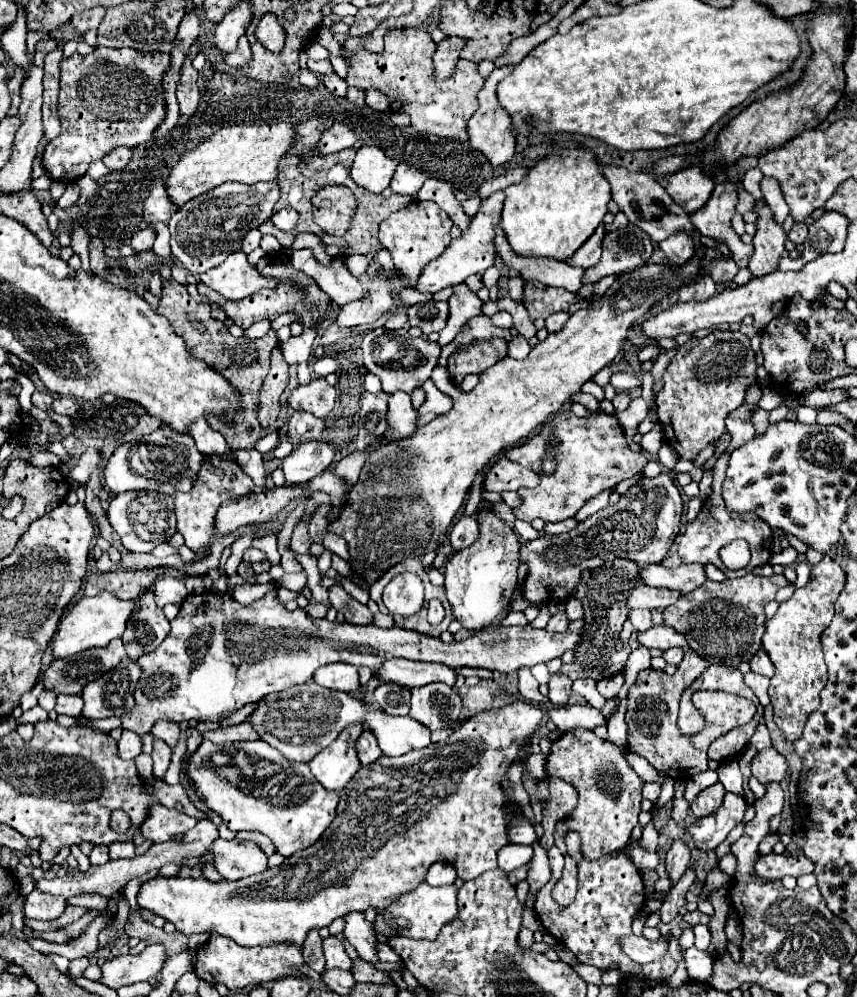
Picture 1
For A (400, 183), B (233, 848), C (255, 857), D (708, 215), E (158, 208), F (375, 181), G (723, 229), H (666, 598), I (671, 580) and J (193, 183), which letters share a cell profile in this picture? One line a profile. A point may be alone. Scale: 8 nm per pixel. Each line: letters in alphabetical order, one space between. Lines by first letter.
A
B C
D G
E
F
H
I
J

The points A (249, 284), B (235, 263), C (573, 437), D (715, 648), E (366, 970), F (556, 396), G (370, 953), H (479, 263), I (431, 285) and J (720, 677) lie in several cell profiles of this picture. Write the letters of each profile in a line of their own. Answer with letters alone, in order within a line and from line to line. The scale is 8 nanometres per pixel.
A B
C
D
E
F
G
H I
J

